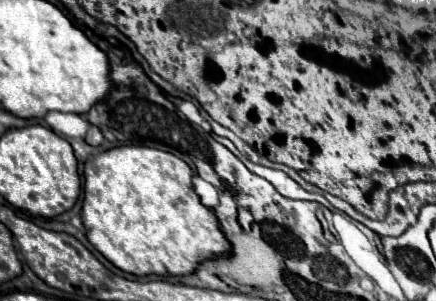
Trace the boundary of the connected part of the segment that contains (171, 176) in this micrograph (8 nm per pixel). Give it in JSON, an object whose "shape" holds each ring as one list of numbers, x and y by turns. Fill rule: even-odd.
{"shape":[[114,146,84,162,82,224,90,244,116,268,134,276,190,274,198,262,230,250,230,244,218,228,216,216,210,208,200,204,192,188,190,166,170,152,148,146]]}

